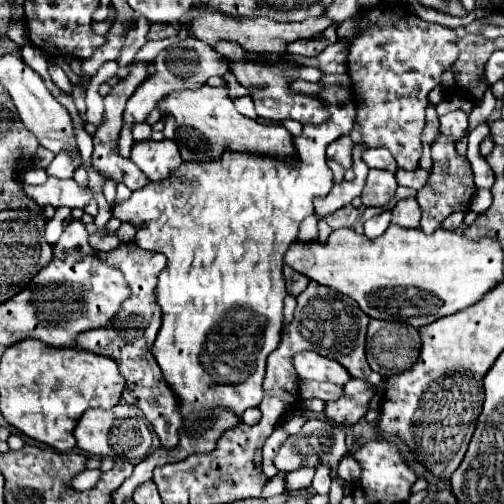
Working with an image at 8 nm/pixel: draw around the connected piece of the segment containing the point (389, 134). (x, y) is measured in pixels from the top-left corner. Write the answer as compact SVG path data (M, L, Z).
M401 6L371 8L339 24L339 34L357 34L349 46L349 78L357 104L357 124L369 148L387 148L401 170L417 170L429 92L457 60L457 34L425 22Z

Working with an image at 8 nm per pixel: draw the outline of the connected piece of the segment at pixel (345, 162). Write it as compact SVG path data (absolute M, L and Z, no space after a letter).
M349 136L335 140L327 148L327 166L333 170L337 184L343 182L345 170L353 166L353 154L351 152L353 152L353 142Z

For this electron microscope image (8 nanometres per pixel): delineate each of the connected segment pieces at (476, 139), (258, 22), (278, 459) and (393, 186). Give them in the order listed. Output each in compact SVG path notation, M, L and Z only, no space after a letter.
M471 130L469 132L469 148L467 148L467 158L471 162L471 170L473 170L473 178L475 178L475 186L477 188L491 188L495 182L495 174L491 170L491 166L485 162L485 158L479 154L479 144L483 140L483 134L479 130Z
M207 12L203 16L205 20L195 20L195 38L203 40L209 46L215 46L219 40L237 42L241 48L249 52L283 52L285 44L315 36L315 32L321 32L327 28L327 24L333 24L331 20L321 18L307 18L303 22L275 22L267 18L255 18L255 20L227 20L227 16L219 16L219 12Z
M307 420L295 436L289 436L279 446L279 450L273 458L273 464L277 466L277 470L283 470L283 472L291 472L291 470L297 470L303 466L319 466L319 464L325 464L325 466L337 470L337 466L345 454L347 454L347 444L345 444L343 428L339 428L337 424L331 424L327 420Z
M369 170L361 202L365 206L377 206L377 208L385 206L395 196L395 190L397 190L397 180L393 172Z

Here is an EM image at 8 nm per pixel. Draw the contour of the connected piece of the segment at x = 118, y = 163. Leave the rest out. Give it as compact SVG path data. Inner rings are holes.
M137 62L131 66L131 72L117 84L111 88L111 92L103 98L105 102L105 112L103 112L103 122L97 126L97 132L93 134L93 142L95 142L95 150L93 150L93 166L107 178L113 180L115 184L123 182L127 188L131 190L139 190L143 188L149 180L147 176L143 176L143 172L139 172L139 168L135 168L135 164L131 164L131 160L121 158L119 150L117 150L117 140L119 140L119 132L121 132L121 124L123 124L123 108L125 102L133 96L133 92L147 80L147 64L149 62Z

